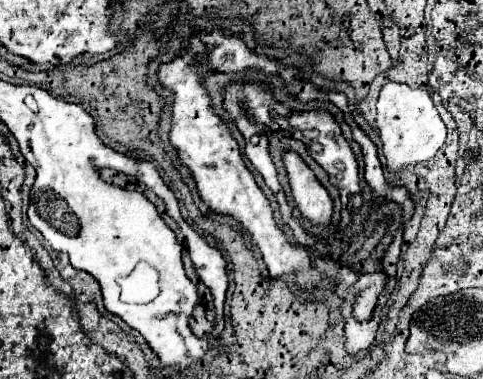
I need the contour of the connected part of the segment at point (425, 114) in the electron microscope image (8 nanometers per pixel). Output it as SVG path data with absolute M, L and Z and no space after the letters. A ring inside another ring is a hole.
M387 82L377 100L377 130L383 142L383 156L387 158L389 172L415 168L437 154L445 142L445 124L433 106L427 90L409 88L405 84Z

